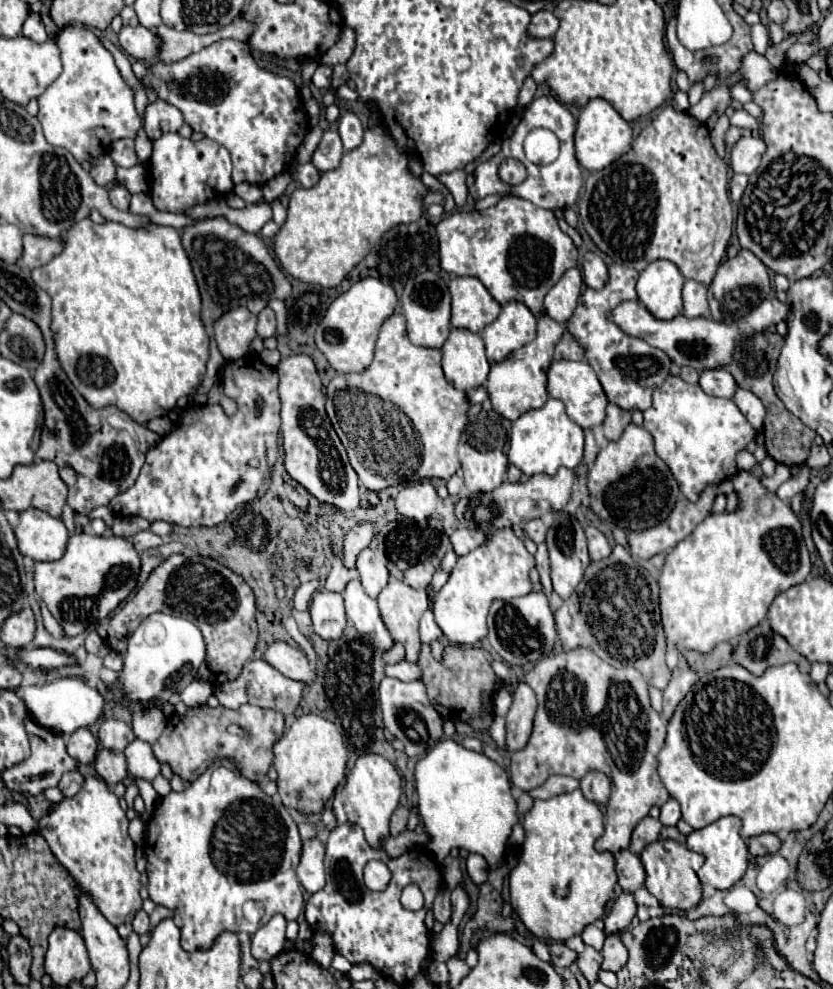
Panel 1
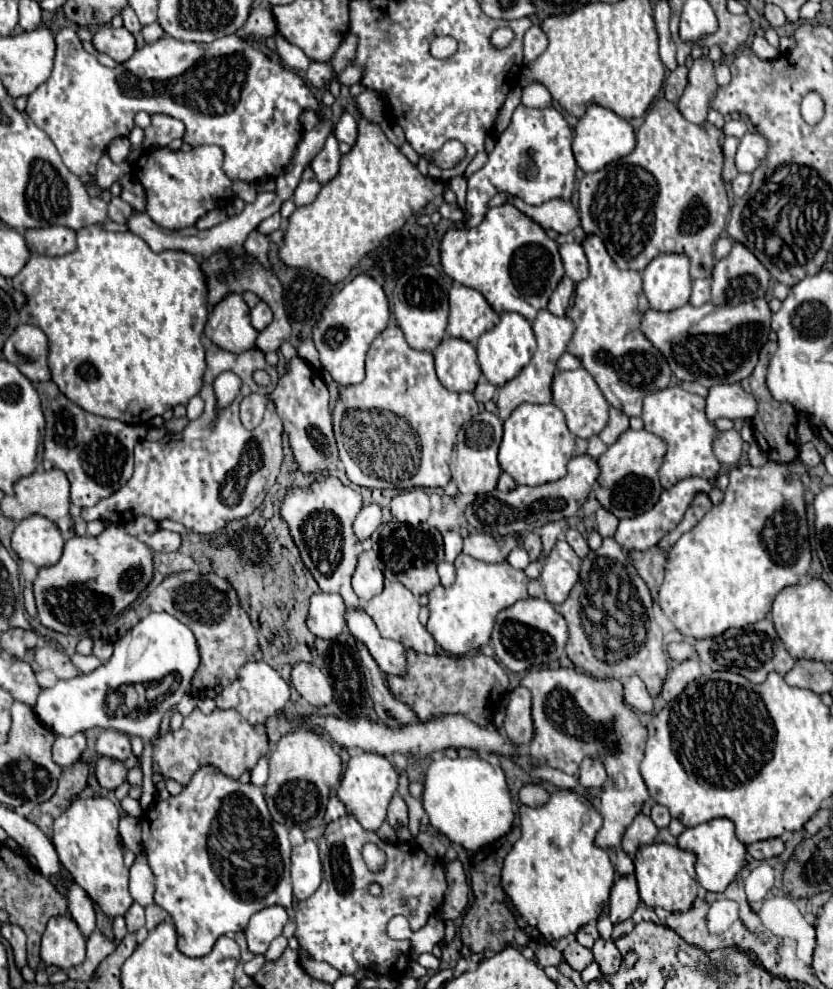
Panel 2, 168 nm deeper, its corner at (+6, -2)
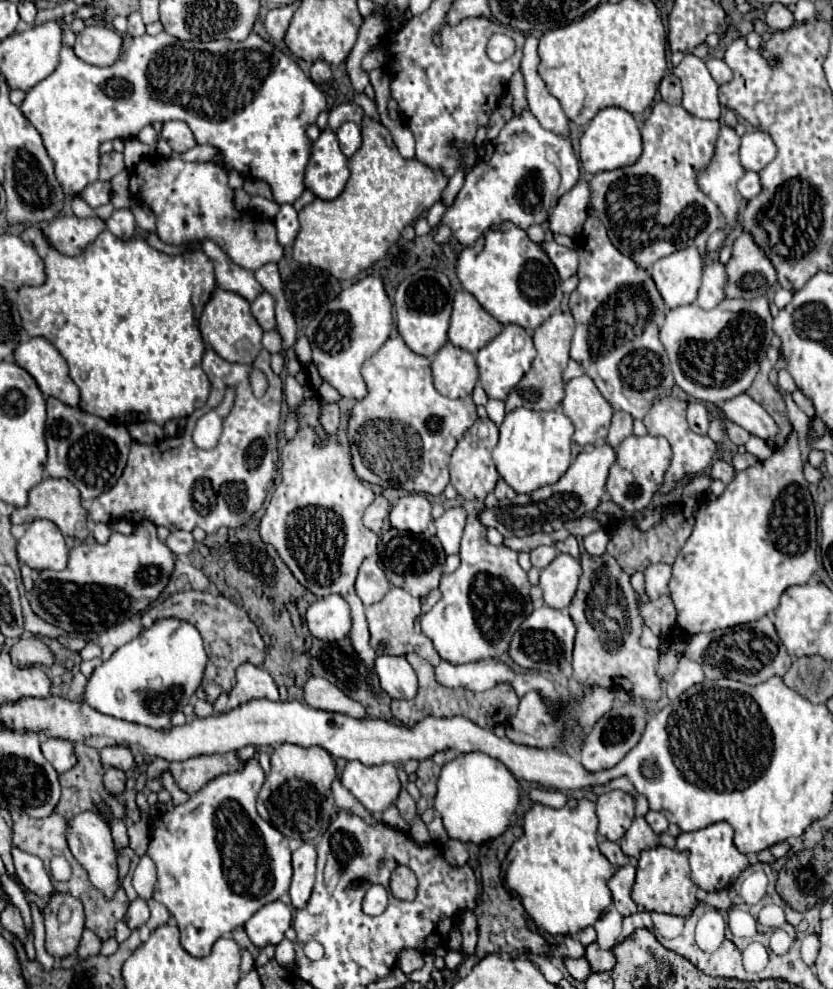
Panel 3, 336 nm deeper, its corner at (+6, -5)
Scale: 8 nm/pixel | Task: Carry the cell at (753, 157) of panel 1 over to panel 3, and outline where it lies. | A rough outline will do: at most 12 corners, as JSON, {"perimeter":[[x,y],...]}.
{"perimeter":[[761,130],[741,138],[741,166],[763,170],[775,158],[773,140]]}

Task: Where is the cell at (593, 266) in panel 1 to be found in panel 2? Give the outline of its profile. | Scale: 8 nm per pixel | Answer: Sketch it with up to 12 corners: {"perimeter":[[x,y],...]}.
{"perimeter":[[581,243],[559,245],[565,275],[575,283],[589,273]]}

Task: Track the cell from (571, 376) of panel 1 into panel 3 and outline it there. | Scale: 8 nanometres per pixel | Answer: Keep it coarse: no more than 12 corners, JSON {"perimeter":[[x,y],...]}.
{"perimeter":[[589,376],[565,384],[561,402],[581,446],[607,436],[613,416]]}

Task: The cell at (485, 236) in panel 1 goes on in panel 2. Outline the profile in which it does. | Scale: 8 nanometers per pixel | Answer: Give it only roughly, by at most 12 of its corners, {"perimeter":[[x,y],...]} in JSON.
{"perimeter":[[513,205],[441,241],[443,271],[529,323],[565,275]]}

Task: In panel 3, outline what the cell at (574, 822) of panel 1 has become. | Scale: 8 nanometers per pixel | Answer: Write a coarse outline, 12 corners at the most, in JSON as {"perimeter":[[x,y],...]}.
{"perimeter":[[533,804],[505,882],[543,932],[611,904],[595,804]]}

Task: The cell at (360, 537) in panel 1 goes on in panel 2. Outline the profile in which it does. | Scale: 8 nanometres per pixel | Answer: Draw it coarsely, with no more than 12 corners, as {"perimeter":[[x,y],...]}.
{"perimeter":[[377,503],[363,507],[353,529],[359,539],[367,539],[381,525]]}

